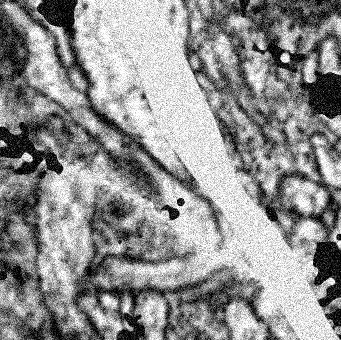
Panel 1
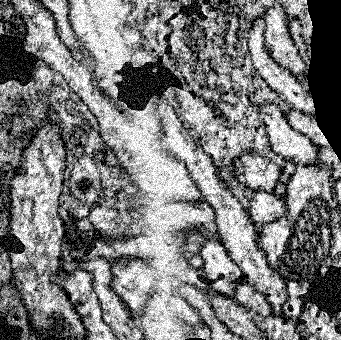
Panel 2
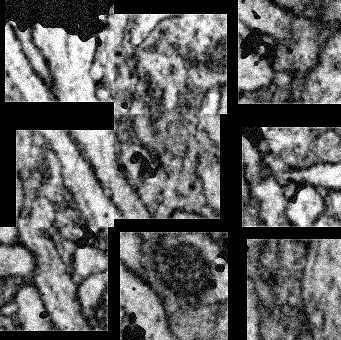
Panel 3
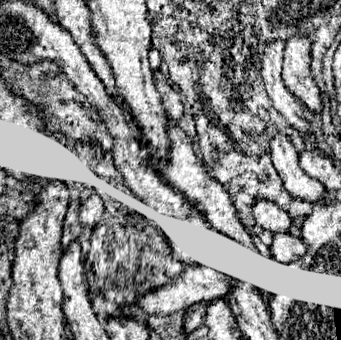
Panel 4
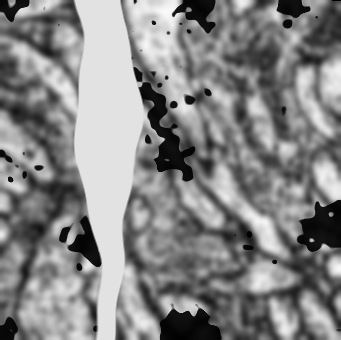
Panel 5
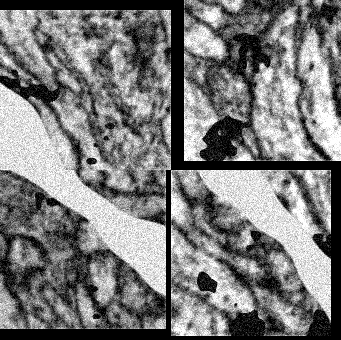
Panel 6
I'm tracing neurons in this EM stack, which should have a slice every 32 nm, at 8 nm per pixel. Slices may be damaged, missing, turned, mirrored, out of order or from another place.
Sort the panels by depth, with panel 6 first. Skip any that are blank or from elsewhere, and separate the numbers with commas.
6, 5, 4, 3, 2, 1

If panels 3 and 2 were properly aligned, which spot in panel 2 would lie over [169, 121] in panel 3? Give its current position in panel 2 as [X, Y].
[226, 68]

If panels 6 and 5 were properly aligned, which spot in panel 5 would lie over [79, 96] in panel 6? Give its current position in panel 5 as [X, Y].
[223, 147]

